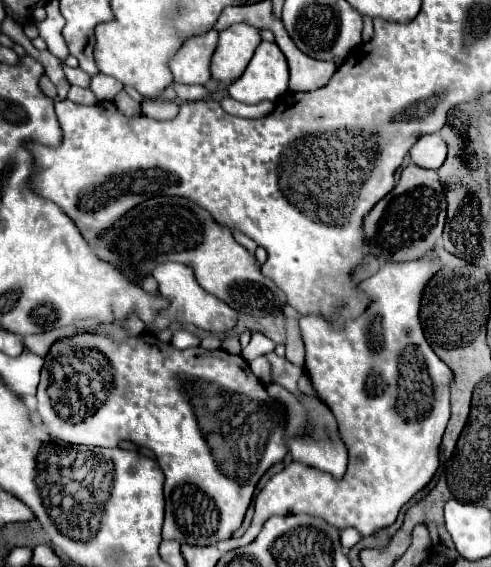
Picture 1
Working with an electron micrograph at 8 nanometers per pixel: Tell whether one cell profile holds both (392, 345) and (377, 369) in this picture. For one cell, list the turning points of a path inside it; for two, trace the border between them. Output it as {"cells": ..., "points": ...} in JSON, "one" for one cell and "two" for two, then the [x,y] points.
{"cells":"one","points":[[383,356]]}

